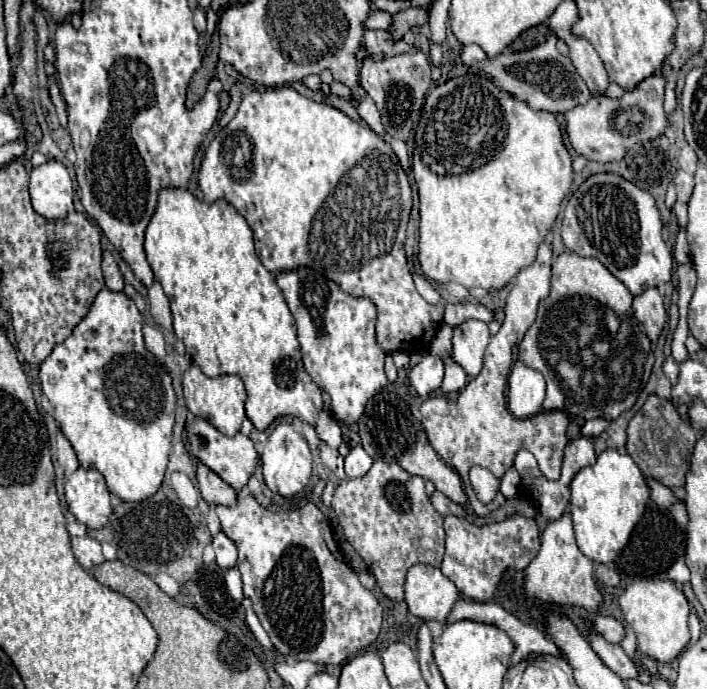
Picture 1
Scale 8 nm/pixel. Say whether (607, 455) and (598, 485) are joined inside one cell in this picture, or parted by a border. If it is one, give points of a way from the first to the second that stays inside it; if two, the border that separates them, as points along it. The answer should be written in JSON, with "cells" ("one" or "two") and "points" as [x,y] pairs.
{"cells":"one","points":[[607,471]]}

